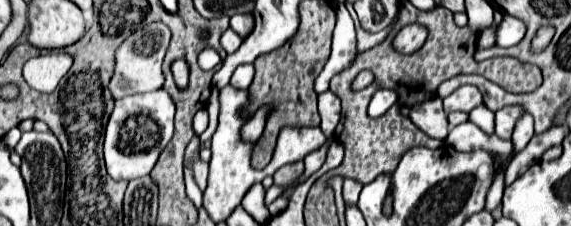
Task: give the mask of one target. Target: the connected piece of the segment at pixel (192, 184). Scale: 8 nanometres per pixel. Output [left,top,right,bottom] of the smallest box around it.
[184,166,203,209]

